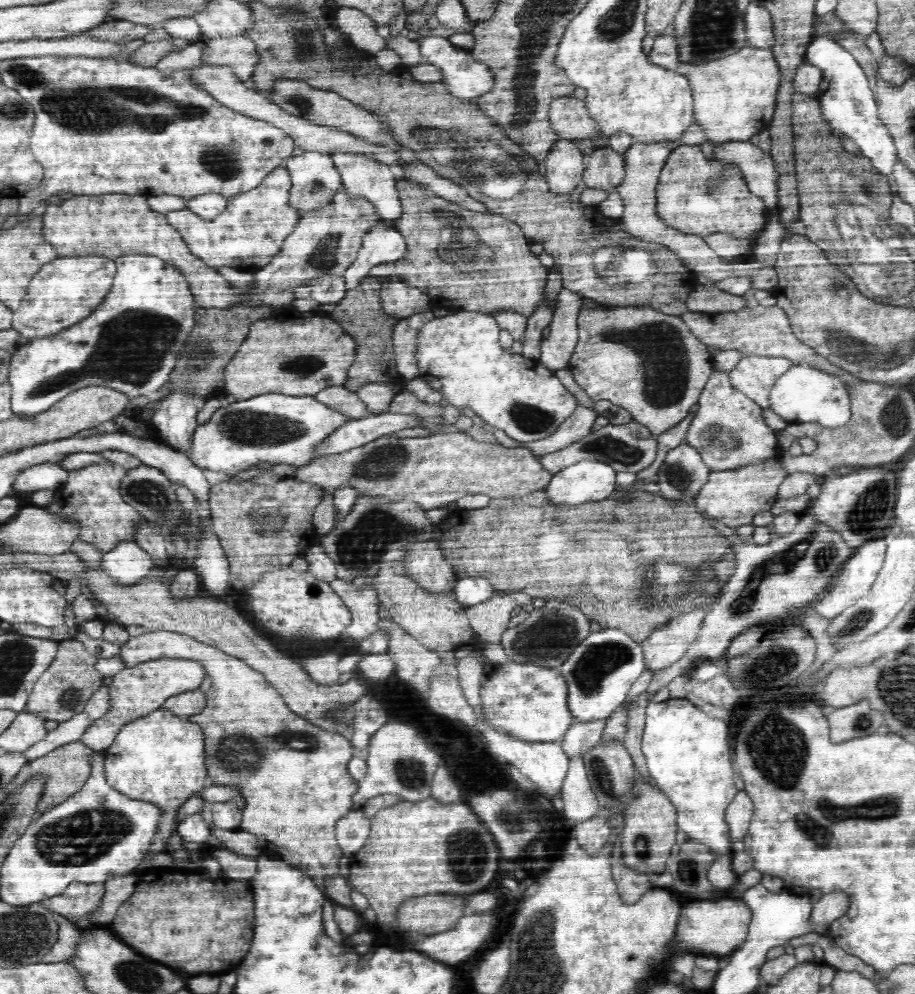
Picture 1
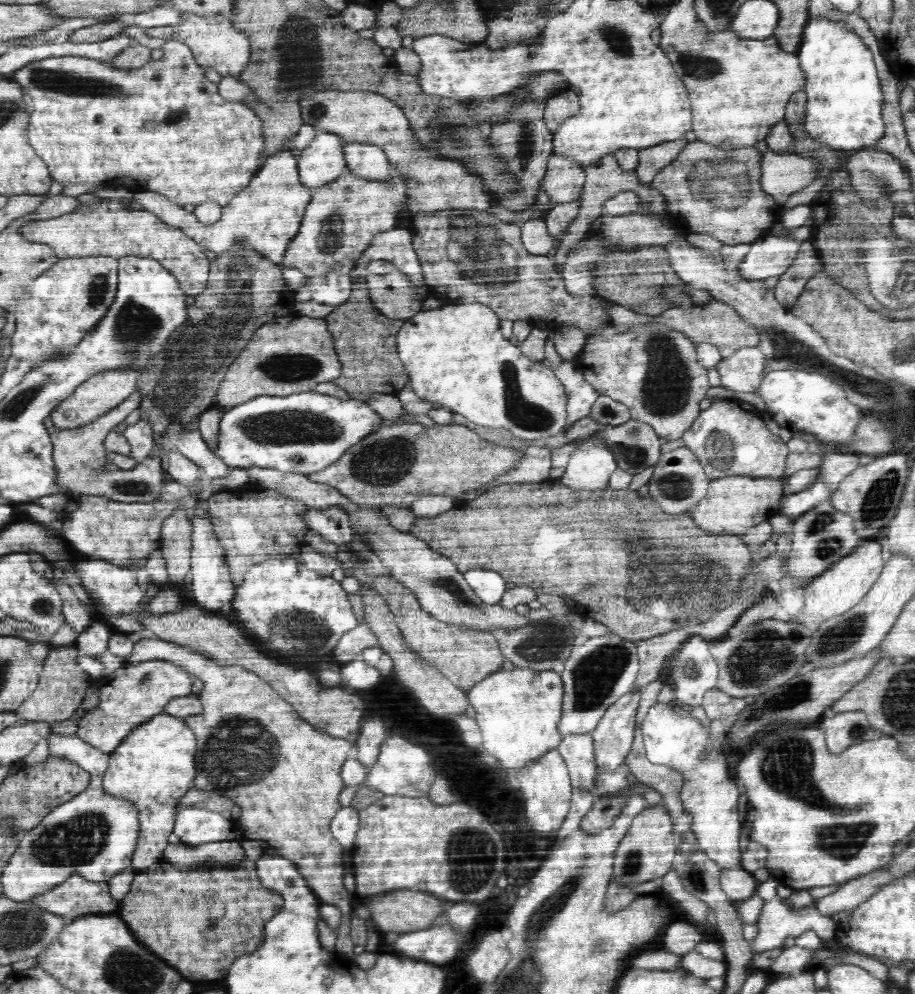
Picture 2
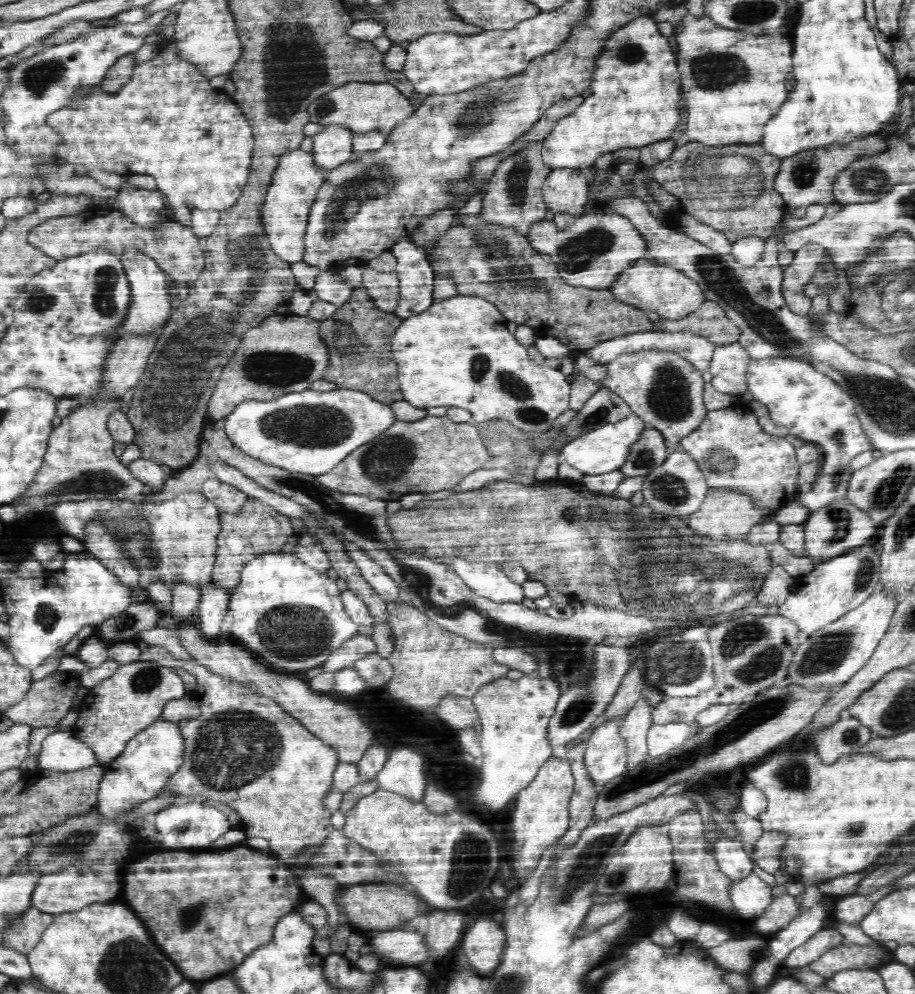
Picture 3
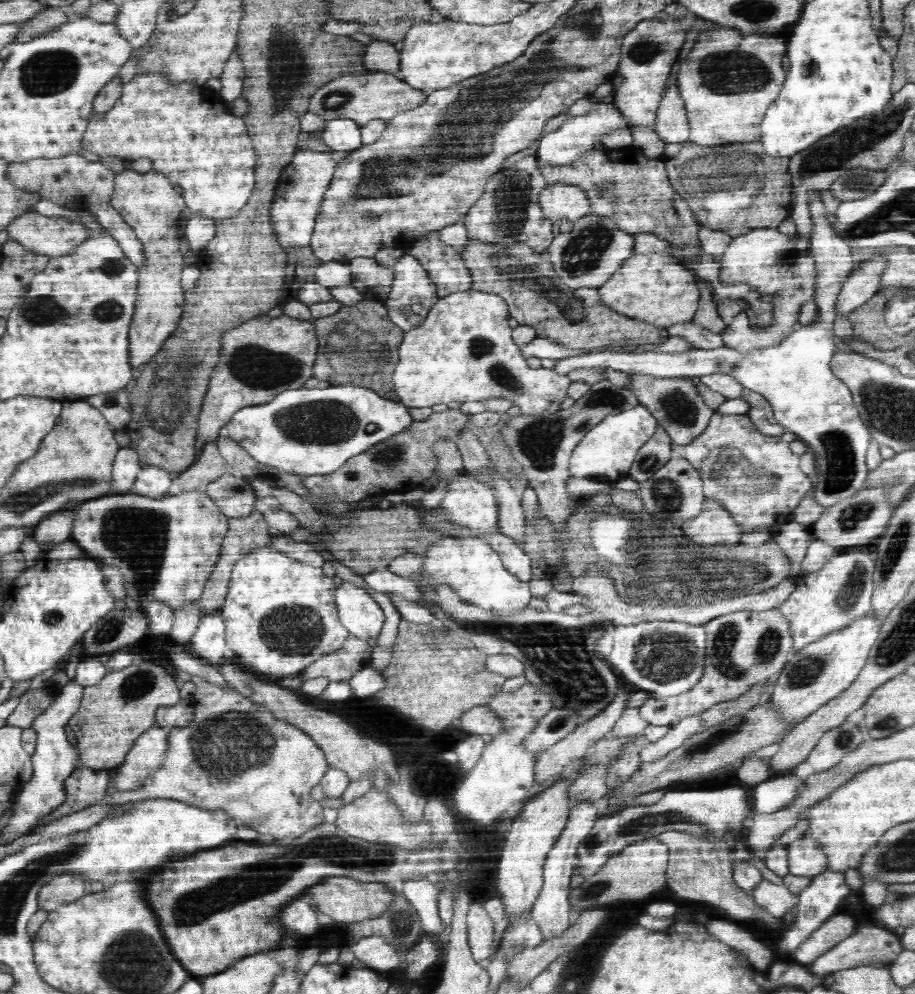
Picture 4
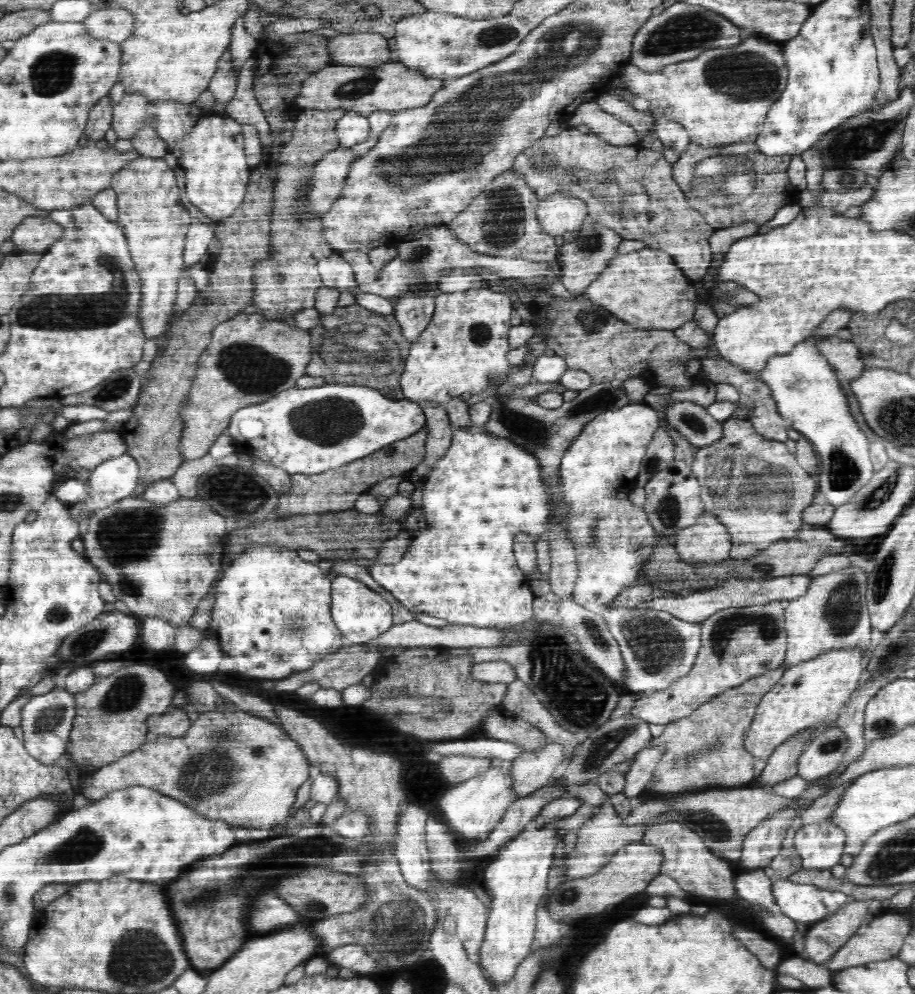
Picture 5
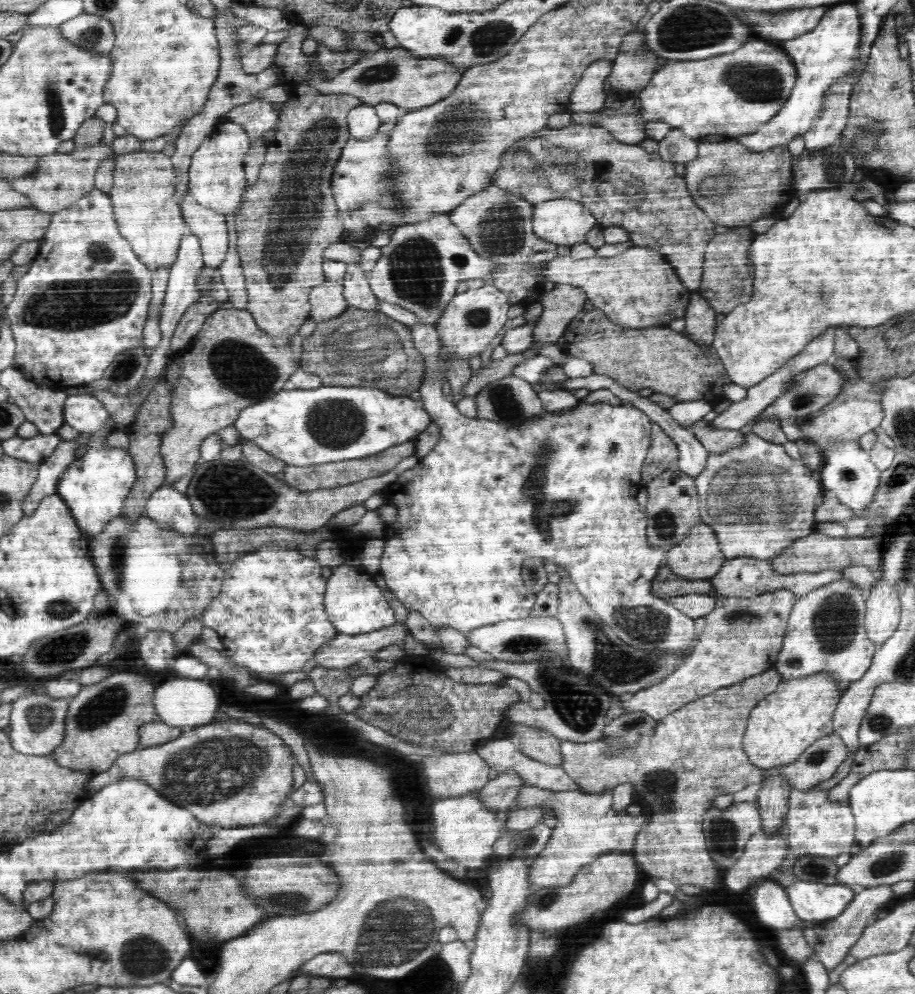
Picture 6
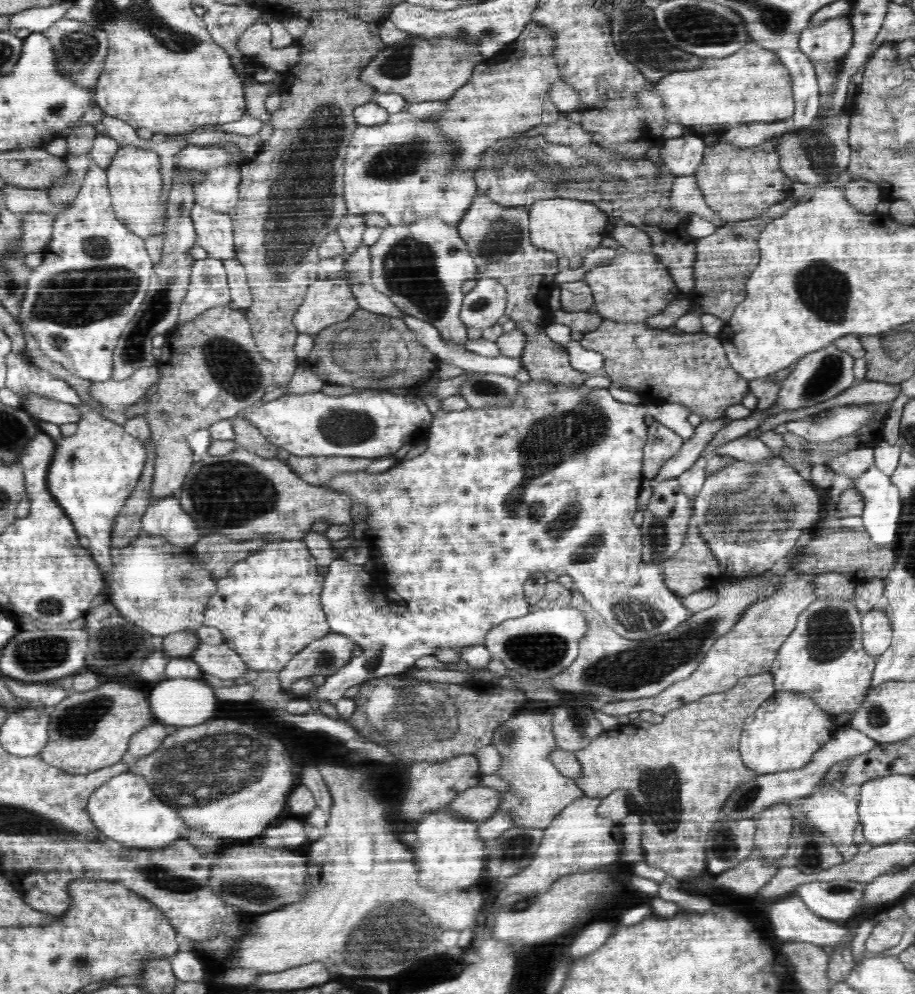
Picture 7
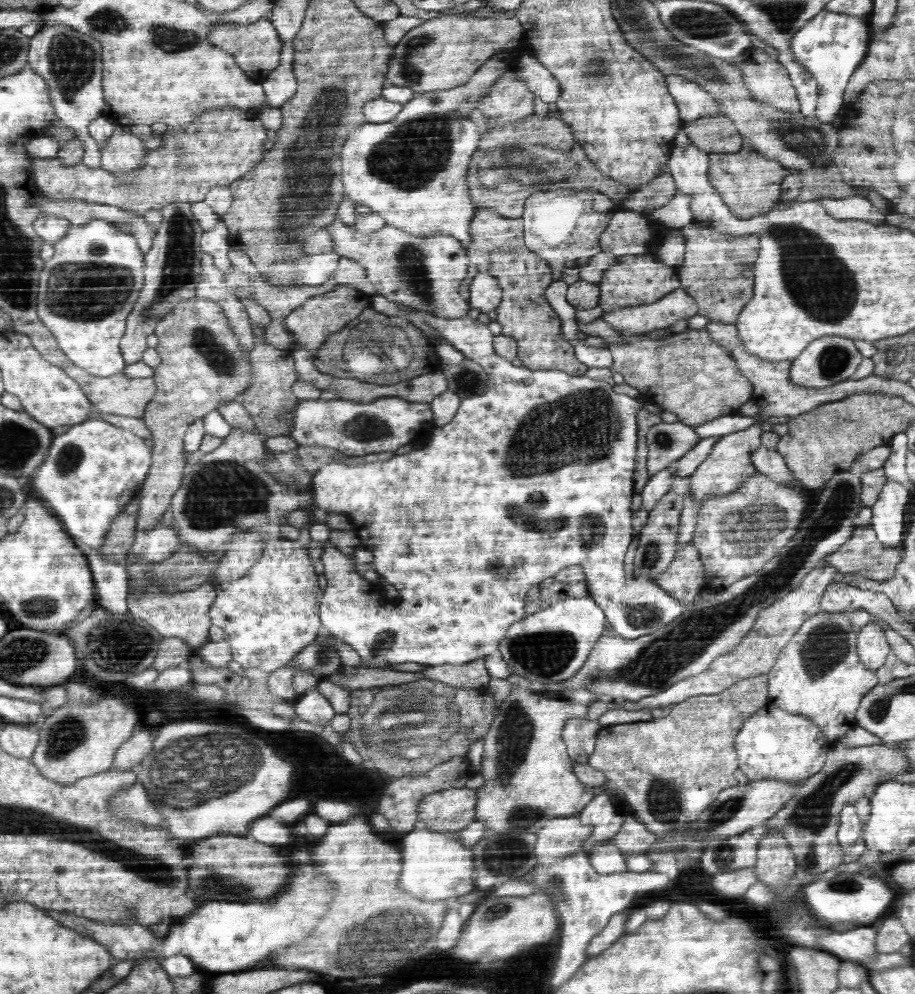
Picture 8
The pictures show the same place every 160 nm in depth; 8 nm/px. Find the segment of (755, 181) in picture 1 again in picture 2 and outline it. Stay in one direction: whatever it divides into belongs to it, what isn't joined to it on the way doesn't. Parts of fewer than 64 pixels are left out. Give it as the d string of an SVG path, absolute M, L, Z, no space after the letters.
M768 150L761 159L761 189L773 196L776 202L784 204L790 194L806 188L820 168L817 159L804 158L791 152L776 154Z

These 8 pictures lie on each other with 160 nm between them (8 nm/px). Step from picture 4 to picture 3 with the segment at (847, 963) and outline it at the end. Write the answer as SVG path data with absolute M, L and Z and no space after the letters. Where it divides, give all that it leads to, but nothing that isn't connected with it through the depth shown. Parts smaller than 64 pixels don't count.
M875 942L868 947L850 943L840 944L825 952L808 966L809 970L820 974L824 978L830 978L836 972L850 969L879 969L892 962L892 946L886 946Z

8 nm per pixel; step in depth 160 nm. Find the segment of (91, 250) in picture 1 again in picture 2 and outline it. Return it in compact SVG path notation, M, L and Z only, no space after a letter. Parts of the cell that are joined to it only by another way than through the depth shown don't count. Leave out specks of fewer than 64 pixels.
M102 199L96 204L78 205L68 214L48 220L28 223L22 227L23 238L30 242L48 244L59 259L89 257L90 255L110 256L122 258L126 255L141 255L152 257L160 261L164 268L168 269L180 284L180 290L188 296L198 296L206 290L206 280L209 278L210 261L206 257L203 248L182 229L176 226L168 226L157 214L146 209L135 210L130 207L129 199Z

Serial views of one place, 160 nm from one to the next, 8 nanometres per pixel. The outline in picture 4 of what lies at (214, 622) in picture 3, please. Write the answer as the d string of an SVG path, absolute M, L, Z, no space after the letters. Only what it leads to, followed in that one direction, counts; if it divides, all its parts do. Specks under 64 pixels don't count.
M220 612L206 613L192 635L188 648L194 656L216 666L226 659L225 632L225 623Z

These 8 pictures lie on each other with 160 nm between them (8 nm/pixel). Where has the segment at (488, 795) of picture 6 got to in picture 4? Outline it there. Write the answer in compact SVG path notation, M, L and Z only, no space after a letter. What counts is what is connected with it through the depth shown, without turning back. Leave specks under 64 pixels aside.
M622 686L617 696L613 698L609 706L606 707L598 716L592 717L588 721L584 721L580 726L572 730L572 734L566 735L560 742L554 743L548 750L543 750L536 753L536 763L534 764L534 782L537 786L542 786L549 781L557 778L563 772L564 766L571 760L583 758L586 751L597 741L610 735L611 730L614 728L618 718L622 716L623 710L627 707L628 696L632 693L628 688Z

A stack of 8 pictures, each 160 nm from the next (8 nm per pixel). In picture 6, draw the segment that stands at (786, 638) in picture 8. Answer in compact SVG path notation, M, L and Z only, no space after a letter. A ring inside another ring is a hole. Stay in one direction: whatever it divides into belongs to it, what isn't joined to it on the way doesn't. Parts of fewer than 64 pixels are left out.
M660 567L652 580L652 594L658 598L684 596L690 593L713 593L712 584L707 580L689 580L680 577L668 567ZM786 589L752 598L720 596L715 602L716 608L701 621L704 628L693 651L674 670L674 674L649 689L620 697L622 709L626 713L646 713L654 720L661 721L682 706L712 695L715 690L736 685L746 678L774 669L788 628L788 617L797 600L794 593Z

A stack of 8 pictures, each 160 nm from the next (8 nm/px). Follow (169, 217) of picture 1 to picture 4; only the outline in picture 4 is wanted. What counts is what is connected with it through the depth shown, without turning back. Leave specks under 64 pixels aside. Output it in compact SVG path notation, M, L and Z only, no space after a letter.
M299 150L294 153L289 165L281 172L277 184L276 197L272 204L274 234L282 250L294 250L300 246L309 246L321 202L326 189L332 182L339 157L330 152Z

